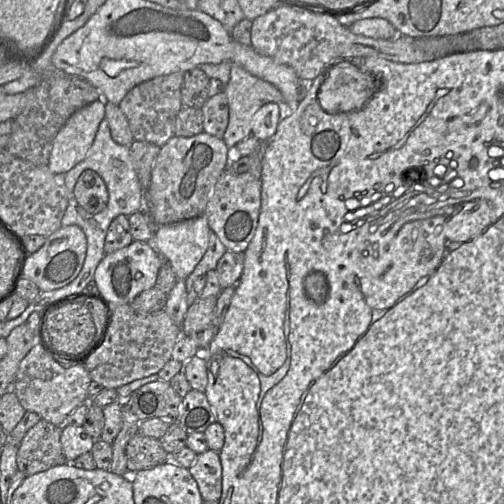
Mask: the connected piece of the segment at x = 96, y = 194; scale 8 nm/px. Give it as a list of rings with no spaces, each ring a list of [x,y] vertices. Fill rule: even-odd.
[[[84,170],[79,176],[73,195],[90,214],[101,212],[108,203],[108,190],[104,180],[93,170]]]

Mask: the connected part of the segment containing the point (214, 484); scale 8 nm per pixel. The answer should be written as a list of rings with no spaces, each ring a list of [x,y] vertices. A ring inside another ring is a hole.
[[[208,449],[198,454],[189,468],[203,501],[219,502],[222,495],[222,465],[219,452]]]

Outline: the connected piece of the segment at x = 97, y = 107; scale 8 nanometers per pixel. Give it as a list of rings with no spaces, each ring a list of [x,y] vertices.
[[[100,99],[73,113],[54,138],[48,159],[52,173],[65,174],[87,155],[100,122],[105,117],[105,103]]]

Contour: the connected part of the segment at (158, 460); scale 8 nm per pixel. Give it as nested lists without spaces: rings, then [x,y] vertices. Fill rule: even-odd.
[[[136,433],[126,447],[127,470],[130,475],[153,468],[170,460],[161,441]]]

